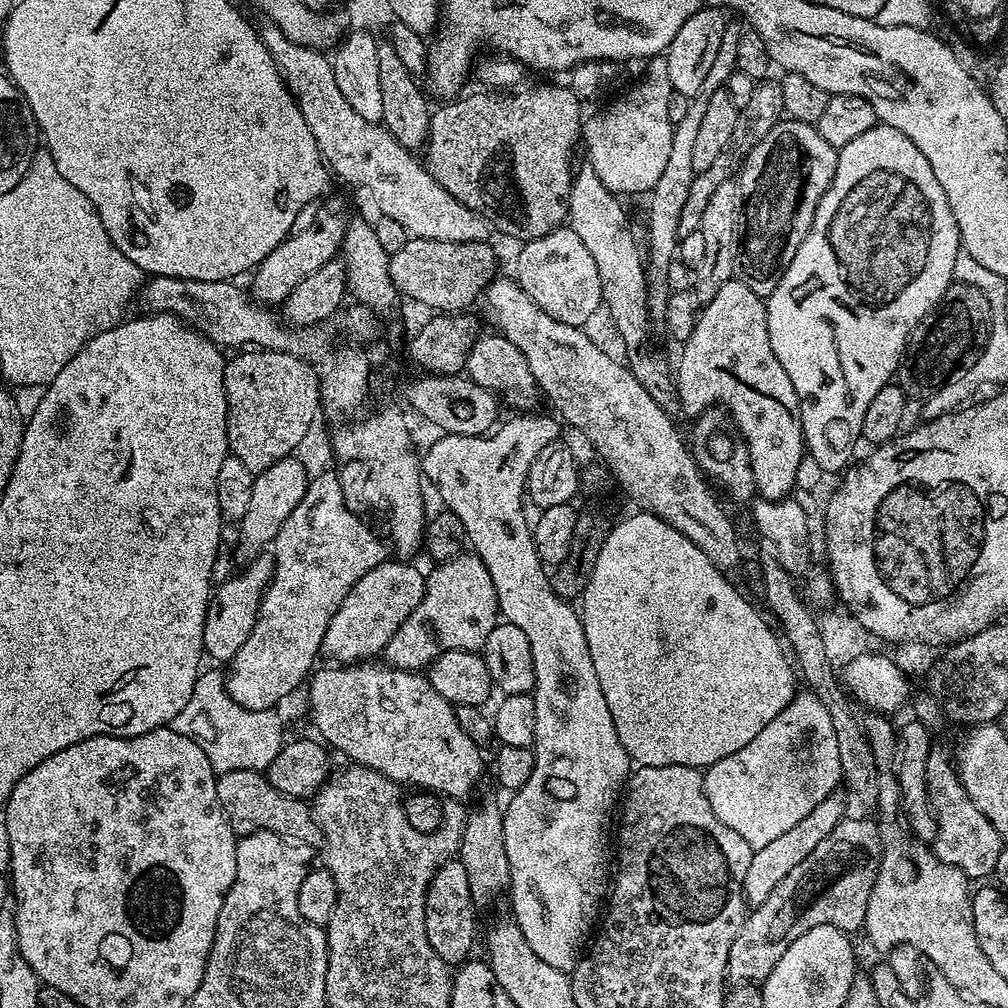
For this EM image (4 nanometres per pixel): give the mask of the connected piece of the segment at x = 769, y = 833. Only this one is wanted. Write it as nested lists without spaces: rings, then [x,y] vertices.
[[[797,691],[786,710],[782,710],[782,714],[778,714],[778,718],[774,718],[774,722],[770,722],[758,738],[754,738],[754,742],[742,746],[738,754],[730,754],[708,765],[703,773],[704,793],[712,809],[723,824],[730,826],[730,830],[742,834],[753,850],[774,842],[774,838],[798,826],[798,822],[802,822],[802,818],[806,818],[818,802],[837,791],[836,783],[840,784],[843,779],[838,739],[830,711],[815,691],[806,691]]]

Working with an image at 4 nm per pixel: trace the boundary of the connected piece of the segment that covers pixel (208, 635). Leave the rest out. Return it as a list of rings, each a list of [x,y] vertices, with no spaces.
[[[260,556],[241,576],[232,576],[224,585],[215,589],[208,605],[208,617],[204,623],[204,651],[209,657],[227,662],[238,650],[242,650],[242,642],[250,638],[254,630],[256,615],[260,610],[260,599],[264,590],[272,582],[273,557]]]

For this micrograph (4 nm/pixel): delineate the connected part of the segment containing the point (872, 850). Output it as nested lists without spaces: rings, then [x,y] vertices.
[[[846,818],[778,886],[766,902],[755,905],[747,913],[744,925],[730,950],[728,980],[732,982],[763,982],[778,966],[782,954],[806,930],[814,926],[834,926],[849,934],[859,933],[864,926],[866,906],[880,869],[880,829],[877,821]]]

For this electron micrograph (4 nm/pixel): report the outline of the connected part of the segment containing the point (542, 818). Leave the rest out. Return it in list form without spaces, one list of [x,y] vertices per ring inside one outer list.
[[[516,414],[513,420],[505,422],[504,428],[497,427],[491,434],[441,435],[441,440],[434,441],[422,452],[422,472],[427,483],[432,483],[437,494],[448,503],[445,504],[447,511],[462,522],[470,548],[472,544],[471,551],[480,556],[490,570],[500,603],[499,615],[530,638],[536,678],[536,687],[531,693],[536,715],[532,773],[521,788],[511,793],[512,801],[503,809],[506,856],[510,858],[512,879],[511,915],[522,934],[526,934],[530,950],[534,950],[542,962],[571,973],[580,963],[582,949],[601,919],[602,905],[610,888],[608,827],[611,824],[613,827],[612,811],[615,808],[617,811],[618,801],[625,791],[630,761],[618,738],[618,730],[614,730],[614,718],[610,718],[610,706],[606,706],[602,686],[598,686],[598,674],[594,674],[581,613],[577,609],[575,612],[573,605],[552,589],[546,565],[532,537],[533,525],[524,517],[530,466],[543,448],[561,439],[561,425],[555,415],[528,415],[532,414]]]

